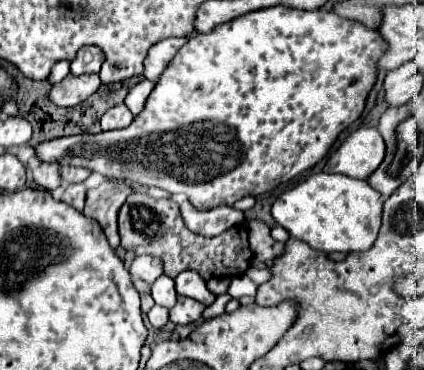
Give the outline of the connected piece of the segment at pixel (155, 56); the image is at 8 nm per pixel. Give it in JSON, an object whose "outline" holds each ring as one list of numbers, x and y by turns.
{"outline":[[163,39,159,43,155,43,145,61,143,61,143,77,149,81,157,81,159,75,163,73,163,67,167,67,169,59,175,57,175,53,179,51,179,47,183,47,183,43,187,43,187,39]]}

